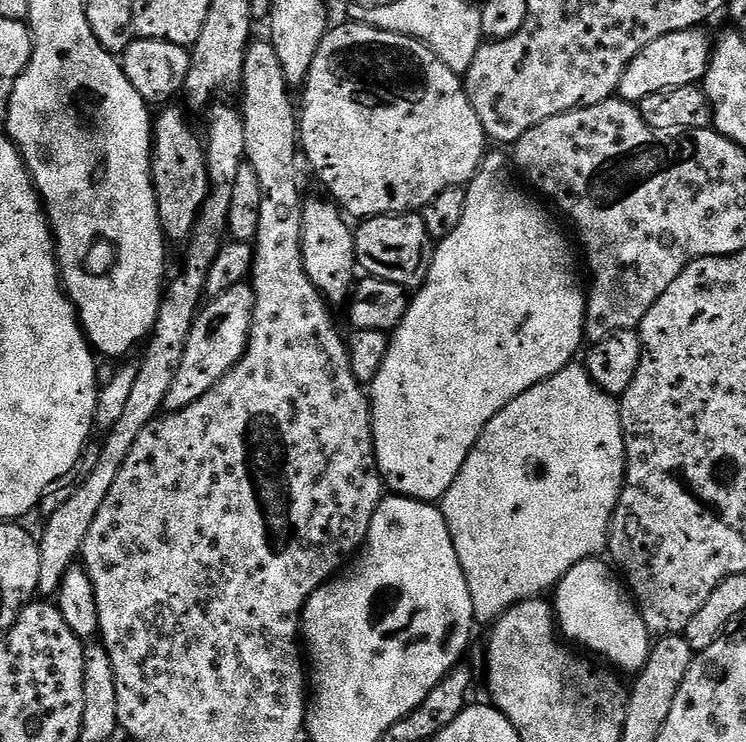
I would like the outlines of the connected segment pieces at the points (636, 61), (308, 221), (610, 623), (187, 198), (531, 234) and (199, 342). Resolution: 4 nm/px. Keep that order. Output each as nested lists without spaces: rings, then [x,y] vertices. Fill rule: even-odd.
[[[703,27],[678,30],[638,50],[636,57],[629,62],[622,74],[622,82],[618,89],[619,99],[626,100],[629,104],[639,105],[640,100],[650,94],[691,84],[699,85],[708,69],[714,47],[713,37],[708,37],[704,31]]]
[[[308,198],[303,201],[302,262],[306,266],[310,282],[320,291],[329,305],[344,306],[347,305],[358,279],[356,237],[353,229],[351,227],[348,229],[349,221],[342,215],[341,209],[331,199],[323,199]]]
[[[604,558],[583,560],[571,568],[554,589],[558,632],[565,641],[573,640],[581,644],[576,645],[581,649],[589,648],[584,649],[589,653],[597,652],[604,659],[601,661],[607,662],[613,669],[636,674],[644,667],[648,657],[648,627],[646,622],[642,622],[642,614],[632,599],[631,591],[621,583],[618,576],[616,581],[615,575],[617,573],[613,565]]]
[[[168,108],[161,116],[155,117],[152,126],[152,185],[156,188],[156,205],[160,211],[160,226],[164,229],[165,237],[169,241],[184,242],[191,236],[196,216],[208,197],[208,171],[201,133],[199,136],[184,121],[185,109],[181,108]]]
[[[489,151],[484,161],[480,163],[480,171],[476,173],[476,177],[468,181],[466,210],[462,210],[458,230],[454,230],[450,238],[439,241],[435,245],[428,279],[409,299],[408,309],[402,322],[397,326],[396,331],[391,333],[386,358],[382,362],[382,370],[378,370],[374,382],[370,385],[372,437],[380,476],[395,495],[409,496],[411,500],[443,501],[446,490],[450,490],[454,478],[458,478],[458,470],[462,470],[462,462],[466,462],[470,450],[474,450],[474,442],[478,442],[490,418],[494,418],[494,414],[498,414],[507,404],[514,402],[514,398],[526,394],[526,390],[530,390],[538,382],[558,374],[558,370],[567,368],[573,363],[575,356],[572,355],[579,350],[580,343],[585,343],[586,340],[584,334],[586,288],[585,285],[580,285],[580,276],[576,273],[576,260],[572,257],[572,248],[568,245],[567,238],[560,233],[559,226],[548,217],[547,210],[539,208],[530,197],[523,196],[508,181],[503,168],[503,154]]]
[[[245,282],[226,290],[226,294],[218,294],[218,298],[208,300],[201,307],[186,342],[186,354],[182,354],[182,366],[178,366],[178,374],[174,374],[174,386],[170,386],[170,394],[166,394],[165,409],[179,410],[198,402],[198,398],[238,363],[248,349],[255,301],[251,283]]]

